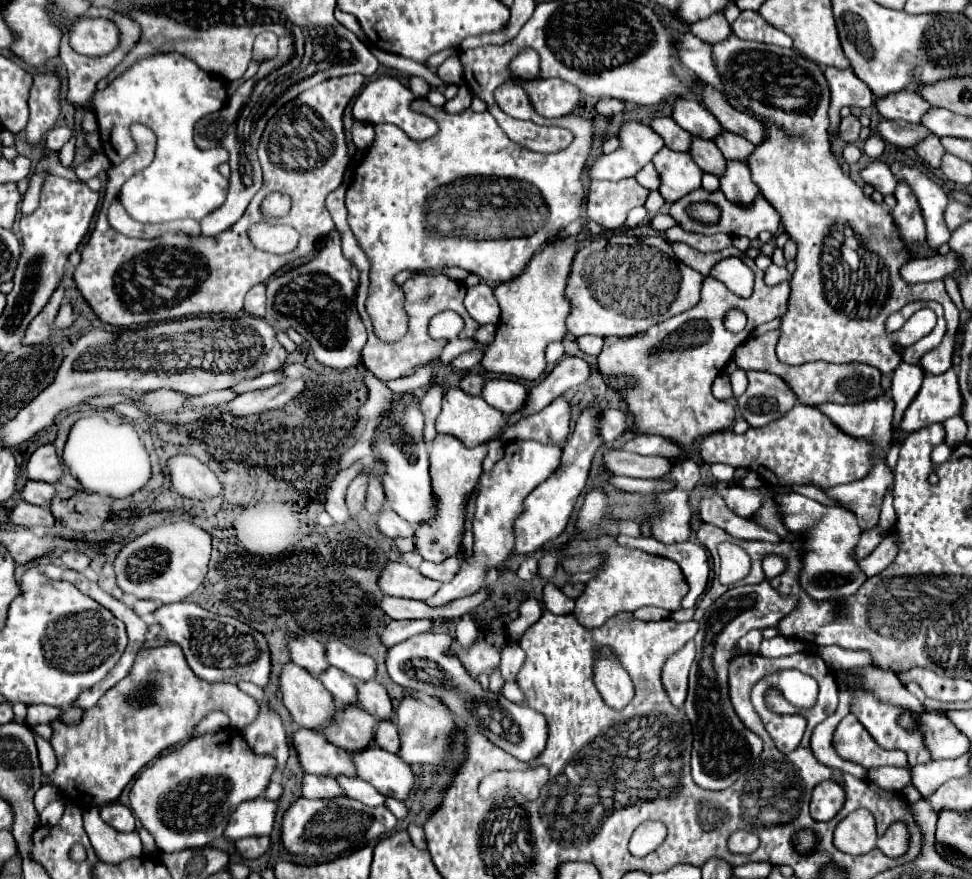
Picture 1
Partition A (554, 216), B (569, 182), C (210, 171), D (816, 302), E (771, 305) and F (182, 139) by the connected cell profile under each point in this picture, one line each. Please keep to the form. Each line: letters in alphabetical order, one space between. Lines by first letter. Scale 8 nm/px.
A B
C F
D
E

